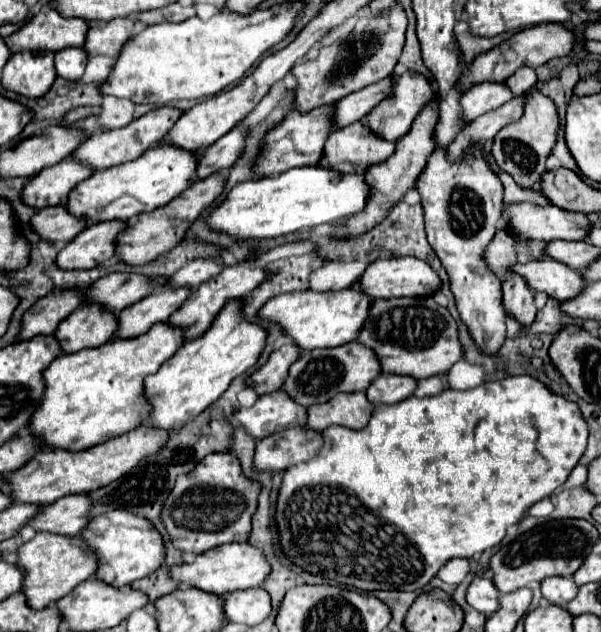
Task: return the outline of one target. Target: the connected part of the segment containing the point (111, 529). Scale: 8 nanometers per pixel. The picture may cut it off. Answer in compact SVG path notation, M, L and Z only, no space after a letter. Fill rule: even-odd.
M124 509L110 511L90 519L88 525L82 529L80 537L82 541L86 541L86 545L90 545L98 553L98 569L94 577L116 589L150 575L164 561L162 535L154 529L150 521L136 517L134 513L128 513Z

